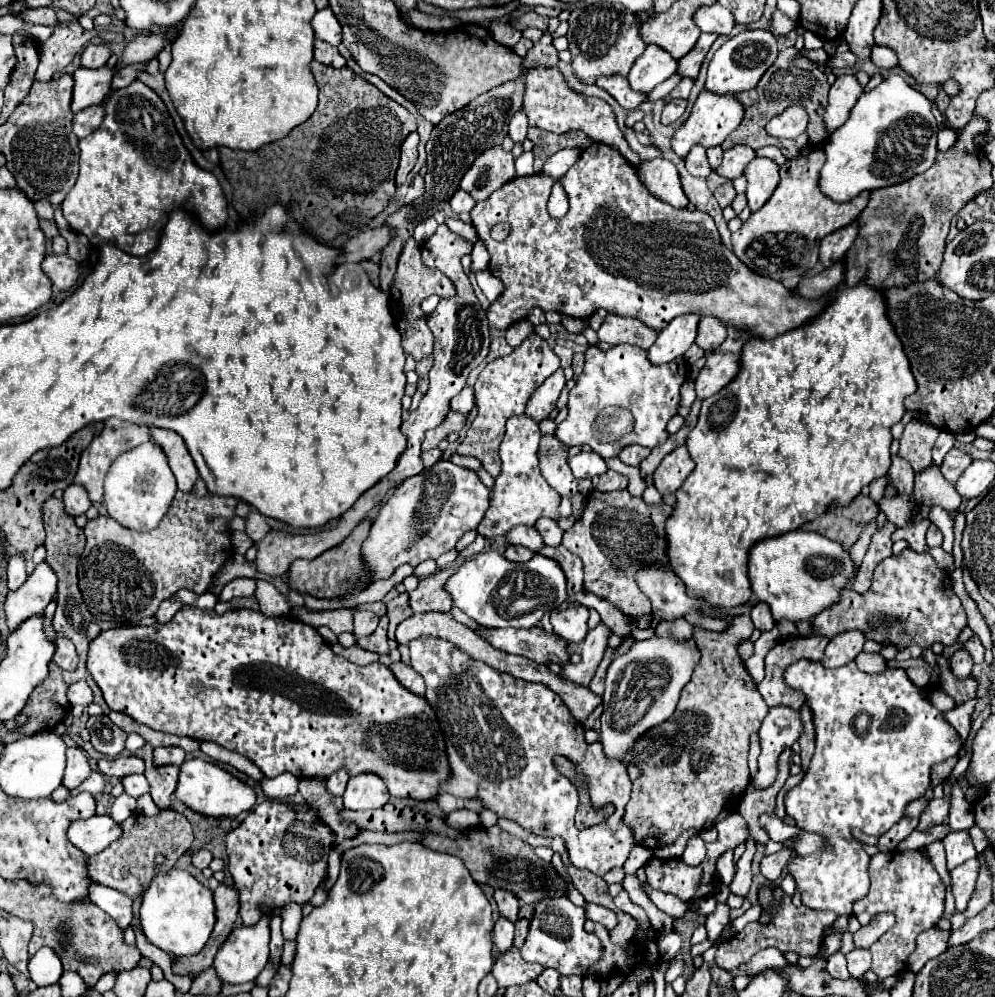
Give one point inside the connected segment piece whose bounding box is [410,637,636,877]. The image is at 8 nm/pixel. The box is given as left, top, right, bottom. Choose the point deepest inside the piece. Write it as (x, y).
(502, 734)

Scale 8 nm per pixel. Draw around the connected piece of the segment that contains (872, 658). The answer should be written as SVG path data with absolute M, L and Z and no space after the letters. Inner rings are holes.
M860 653L856 657L856 665L864 673L882 673L886 669L886 661L878 653Z

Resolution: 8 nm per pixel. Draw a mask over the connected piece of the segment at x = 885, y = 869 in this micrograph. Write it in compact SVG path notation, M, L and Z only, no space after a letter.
M902 851L902 853L878 853L870 859L870 893L868 897L860 899L856 905L854 905L854 913L860 913L860 911L866 911L866 913L882 913L882 911L890 911L896 915L896 924L894 929L890 929L888 933L884 933L872 947L872 971L878 975L878 981L884 981L886 977L892 977L892 975L898 975L902 971L908 969L908 957L910 953L914 951L916 947L916 937L934 927L938 923L938 919L942 917L944 913L944 895L946 895L946 887L944 883L940 881L936 869L922 857L922 851Z

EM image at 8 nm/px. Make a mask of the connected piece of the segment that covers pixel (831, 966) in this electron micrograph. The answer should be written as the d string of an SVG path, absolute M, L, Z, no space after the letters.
M834 953L834 955L828 959L826 971L828 971L832 977L836 977L836 979L848 979L848 977L850 977L850 973L848 973L848 969L846 969L846 959L844 959L842 953Z

